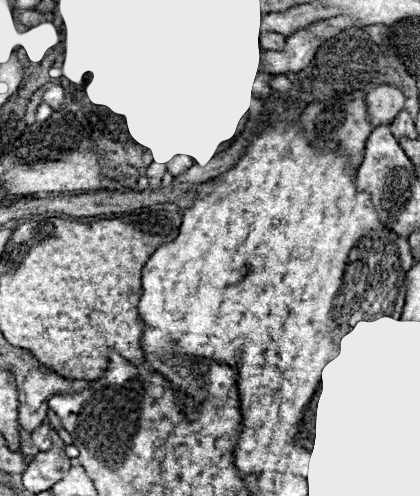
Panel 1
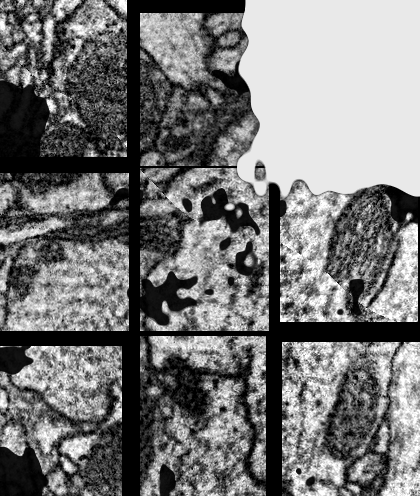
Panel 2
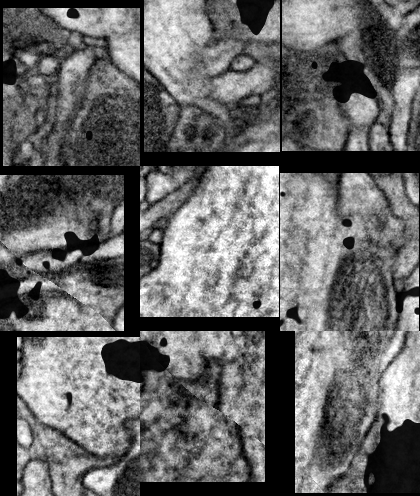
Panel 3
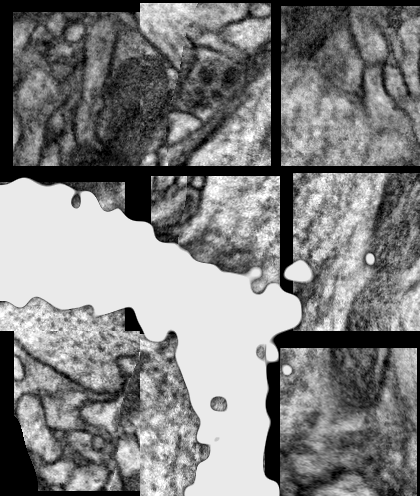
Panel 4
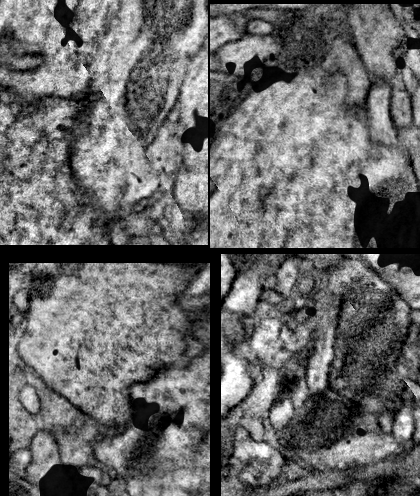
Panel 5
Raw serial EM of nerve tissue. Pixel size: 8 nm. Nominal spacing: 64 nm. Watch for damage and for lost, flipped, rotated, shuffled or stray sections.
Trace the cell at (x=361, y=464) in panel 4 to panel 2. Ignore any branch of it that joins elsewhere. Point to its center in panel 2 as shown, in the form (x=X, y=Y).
(x=364, y=472)

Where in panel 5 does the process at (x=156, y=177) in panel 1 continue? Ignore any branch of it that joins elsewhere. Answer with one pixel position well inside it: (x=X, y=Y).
(x=404, y=424)

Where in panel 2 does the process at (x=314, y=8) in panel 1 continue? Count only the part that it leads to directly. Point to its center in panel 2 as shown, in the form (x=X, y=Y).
(x=215, y=25)

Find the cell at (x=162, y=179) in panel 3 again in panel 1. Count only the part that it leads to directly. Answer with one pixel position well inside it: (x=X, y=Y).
(x=179, y=163)

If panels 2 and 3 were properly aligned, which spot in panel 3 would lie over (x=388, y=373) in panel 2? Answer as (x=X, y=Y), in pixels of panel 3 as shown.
(x=373, y=394)

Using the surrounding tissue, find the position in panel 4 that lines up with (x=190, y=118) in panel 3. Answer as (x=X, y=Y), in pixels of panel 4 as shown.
(x=209, y=62)

